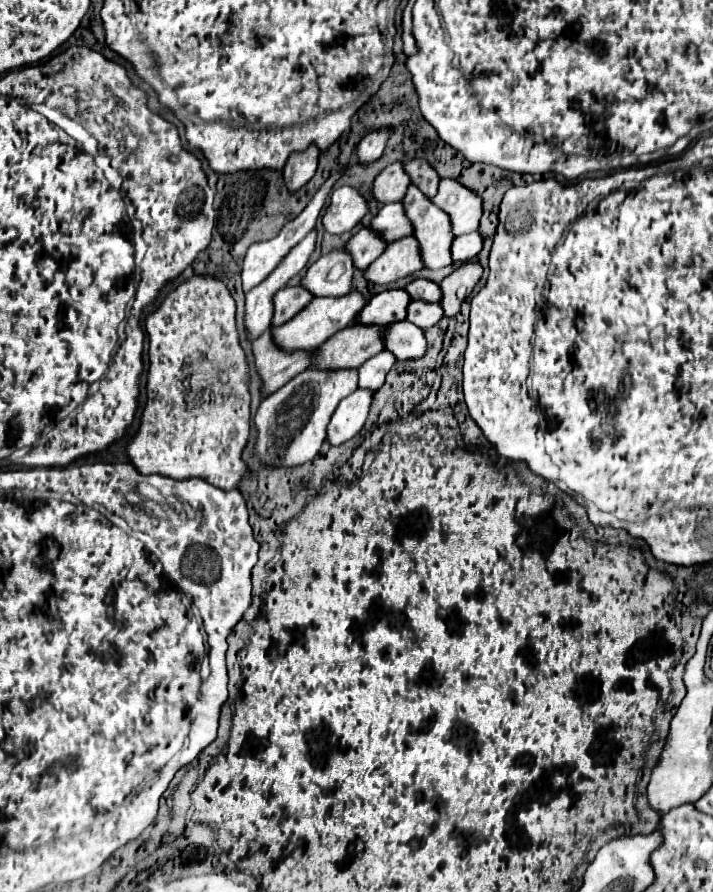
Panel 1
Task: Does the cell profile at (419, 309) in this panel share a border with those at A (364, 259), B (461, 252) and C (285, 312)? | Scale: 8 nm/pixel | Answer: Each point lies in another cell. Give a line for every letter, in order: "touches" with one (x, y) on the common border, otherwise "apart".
A: apart
B: apart
C: apart

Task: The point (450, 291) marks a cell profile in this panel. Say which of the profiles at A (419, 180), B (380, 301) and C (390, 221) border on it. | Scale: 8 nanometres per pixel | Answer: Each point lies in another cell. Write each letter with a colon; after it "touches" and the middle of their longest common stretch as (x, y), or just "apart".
A: apart
B: apart
C: apart

